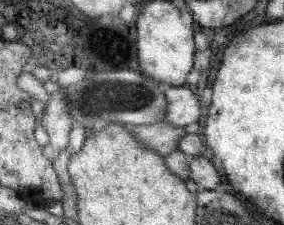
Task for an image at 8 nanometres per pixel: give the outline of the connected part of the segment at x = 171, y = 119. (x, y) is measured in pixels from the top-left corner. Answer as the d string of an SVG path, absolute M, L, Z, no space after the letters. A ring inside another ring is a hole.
M181 86L164 87L164 96L167 98L165 121L177 127L198 122L201 114L198 92Z

